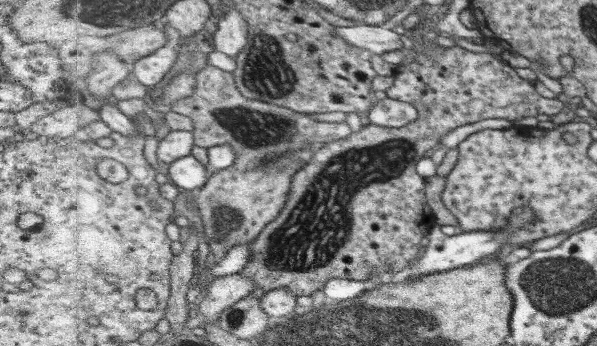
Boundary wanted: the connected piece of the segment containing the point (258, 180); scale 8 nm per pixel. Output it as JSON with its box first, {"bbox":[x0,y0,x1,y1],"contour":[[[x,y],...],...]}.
{"bbox":[170,65,354,260],"contour":[[[212,65],[198,73],[196,92],[191,97],[180,99],[170,109],[192,116],[196,124],[196,145],[212,148],[233,144],[238,151],[236,165],[228,170],[212,173],[207,186],[199,191],[197,197],[199,212],[206,227],[205,234],[218,260],[225,259],[235,247],[257,240],[281,215],[281,211],[284,211],[285,205],[289,203],[287,195],[289,191],[293,191],[293,177],[301,169],[299,165],[305,165],[308,155],[315,152],[315,145],[326,145],[354,134],[353,127],[347,122],[321,122],[288,107],[251,99],[240,90],[234,72],[223,71]]]}

